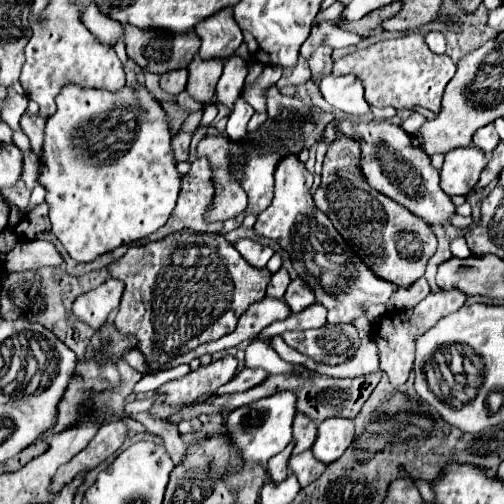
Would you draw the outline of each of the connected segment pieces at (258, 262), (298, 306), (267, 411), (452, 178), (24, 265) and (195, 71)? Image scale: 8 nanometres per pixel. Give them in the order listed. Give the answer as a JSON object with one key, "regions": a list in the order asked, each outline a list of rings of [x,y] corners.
{"regions":[[[[248,238],[238,240],[234,246],[236,246],[236,250],[244,256],[244,260],[246,260],[250,266],[254,266],[254,268],[264,268],[266,262],[270,260],[270,256],[274,254],[274,250],[272,250],[270,246],[262,246],[262,244],[252,242],[252,240],[248,240]]],[[[296,278],[296,280],[290,282],[290,286],[288,286],[286,294],[284,294],[284,300],[286,300],[286,304],[290,306],[292,314],[302,312],[304,308],[308,308],[308,306],[312,306],[312,304],[316,302],[314,292],[312,292],[312,290],[304,284],[304,280],[300,280],[300,278]]],[[[280,392],[268,398],[262,398],[254,404],[232,410],[224,416],[226,436],[232,446],[236,446],[246,462],[266,464],[272,456],[282,452],[292,440],[292,420],[296,414],[296,396],[292,392]]],[[[472,144],[448,152],[440,172],[440,188],[448,196],[468,196],[474,190],[480,172],[486,168],[486,164],[488,156]]],[[[20,240],[8,254],[4,268],[8,272],[20,270],[36,270],[42,266],[58,266],[62,264],[62,256],[52,242],[46,240]]],[[[194,56],[194,60],[188,66],[188,86],[186,92],[202,102],[202,104],[210,104],[210,100],[214,98],[216,92],[216,84],[218,78],[222,74],[222,60],[200,60],[198,56]]]]}

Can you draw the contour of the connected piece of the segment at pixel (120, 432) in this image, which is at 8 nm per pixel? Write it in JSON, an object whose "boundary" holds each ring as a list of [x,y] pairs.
{"boundary":[[[112,422],[112,424],[102,424],[100,432],[90,440],[90,444],[78,452],[68,464],[60,466],[56,476],[54,476],[54,484],[52,490],[60,490],[64,484],[68,484],[76,474],[80,474],[82,470],[92,470],[96,468],[104,458],[108,458],[110,454],[114,454],[124,438],[126,438],[126,426],[122,422]]]}

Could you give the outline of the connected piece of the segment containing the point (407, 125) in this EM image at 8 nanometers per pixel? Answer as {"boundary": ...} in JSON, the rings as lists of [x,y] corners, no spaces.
{"boundary":[[[414,112],[408,120],[404,120],[400,126],[408,132],[408,134],[414,134],[414,132],[418,132],[420,130],[420,126],[424,124],[424,120],[428,120],[426,116],[422,116],[422,114],[418,114],[418,112]]]}

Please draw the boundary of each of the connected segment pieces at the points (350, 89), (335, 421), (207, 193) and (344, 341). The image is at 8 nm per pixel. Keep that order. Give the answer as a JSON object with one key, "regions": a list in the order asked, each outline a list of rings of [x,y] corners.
{"regions":[[[[332,74],[326,76],[320,82],[320,92],[324,100],[336,110],[342,110],[354,118],[370,116],[370,104],[364,98],[364,86],[352,74],[338,78],[334,78]]],[[[328,418],[318,426],[318,436],[312,446],[316,460],[330,464],[342,456],[354,438],[354,422],[350,418]]],[[[198,158],[190,164],[190,172],[182,176],[182,188],[178,196],[178,204],[168,218],[168,222],[150,236],[143,238],[145,244],[161,240],[164,236],[188,228],[194,232],[220,232],[222,224],[208,224],[204,222],[204,208],[210,204],[214,194],[212,186],[212,172],[206,158]]],[[[324,324],[318,330],[292,330],[284,332],[282,338],[290,348],[322,364],[342,364],[360,346],[354,324]]]]}

